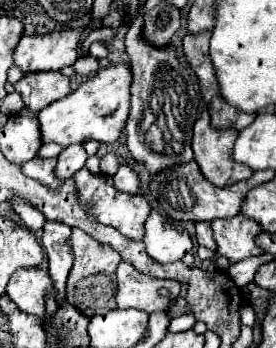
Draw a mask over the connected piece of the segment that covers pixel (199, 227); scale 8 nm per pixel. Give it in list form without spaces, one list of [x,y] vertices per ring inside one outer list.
[[[198,221],[198,223],[194,223],[194,225],[196,225],[196,241],[198,241],[198,245],[214,249],[214,239],[212,239],[210,223],[202,223],[202,221]]]

